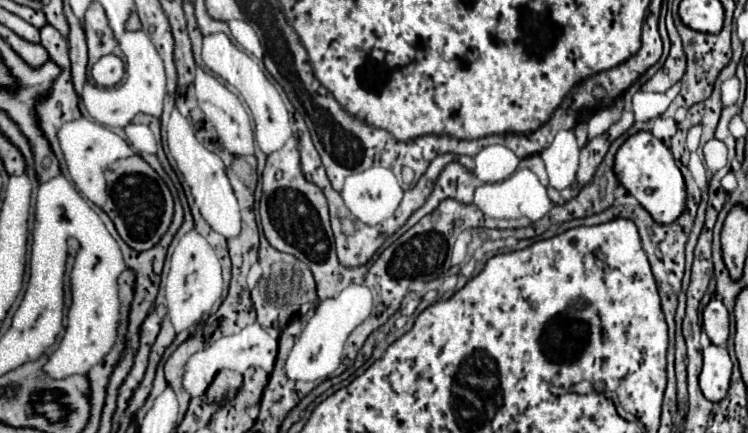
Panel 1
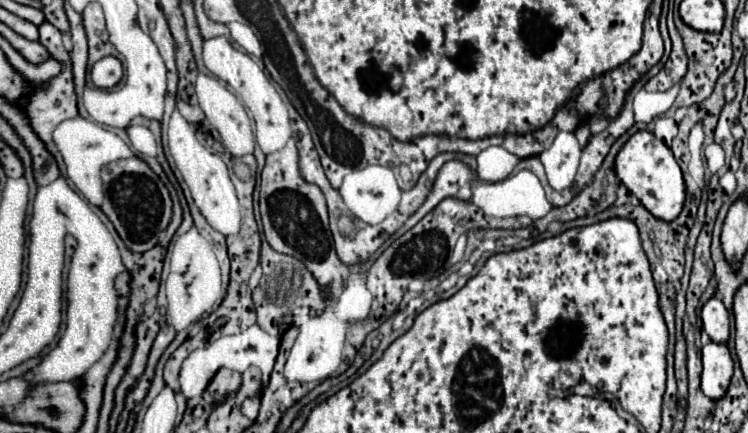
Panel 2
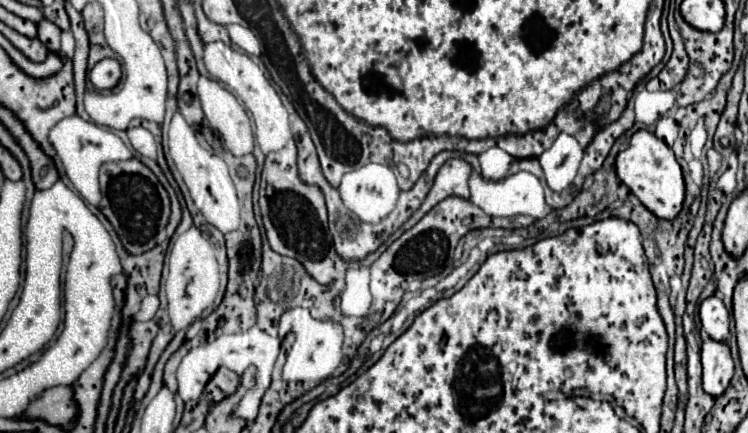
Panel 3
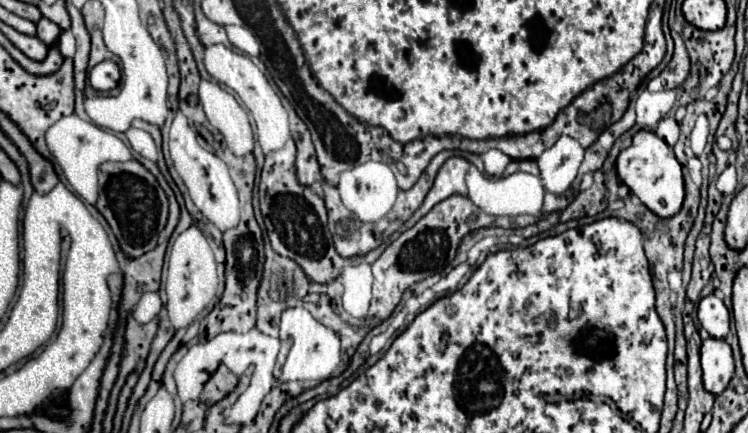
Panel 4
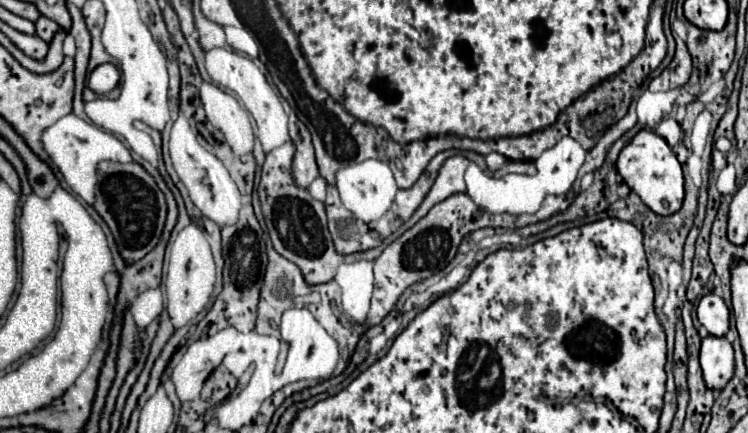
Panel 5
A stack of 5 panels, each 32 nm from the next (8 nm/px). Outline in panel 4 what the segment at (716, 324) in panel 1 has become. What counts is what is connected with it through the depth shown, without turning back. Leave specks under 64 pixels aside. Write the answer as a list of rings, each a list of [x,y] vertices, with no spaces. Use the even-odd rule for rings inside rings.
[[[710,294],[700,300],[698,320],[712,338],[726,338],[730,328],[730,312],[716,294]]]

